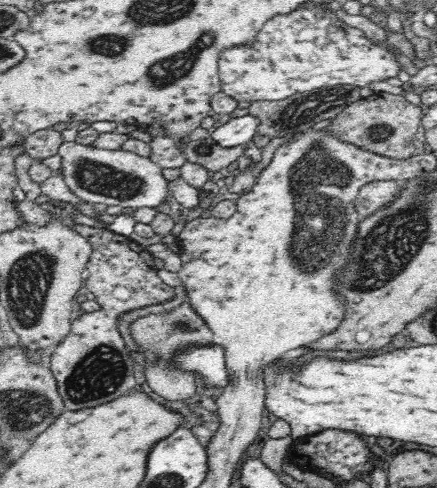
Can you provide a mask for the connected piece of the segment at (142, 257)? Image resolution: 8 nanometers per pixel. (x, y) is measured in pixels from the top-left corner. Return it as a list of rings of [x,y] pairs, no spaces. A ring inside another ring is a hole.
[[[84,224],[74,225],[73,228],[80,235],[83,235],[93,247],[92,255],[87,263],[84,282],[88,291],[94,294],[94,301],[98,304],[99,309],[78,316],[76,321],[72,321],[68,336],[64,337],[64,340],[54,347],[48,357],[47,366],[51,368],[54,378],[58,381],[58,391],[64,400],[64,405],[66,405],[65,409],[78,411],[78,409],[110,403],[116,397],[128,393],[136,385],[136,379],[134,379],[135,360],[132,359],[118,329],[121,315],[170,301],[174,299],[175,294],[174,288],[162,282],[158,276],[158,269],[154,264],[155,257],[130,237],[114,233],[107,228],[98,229]]]

